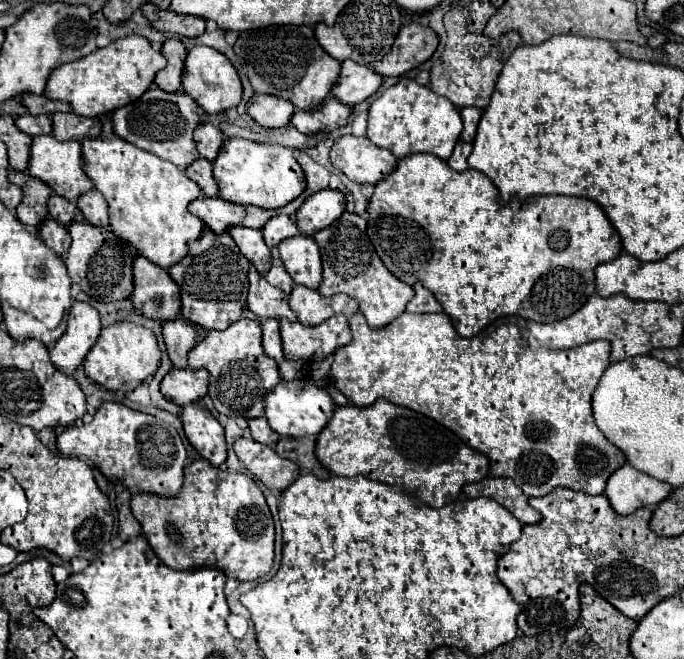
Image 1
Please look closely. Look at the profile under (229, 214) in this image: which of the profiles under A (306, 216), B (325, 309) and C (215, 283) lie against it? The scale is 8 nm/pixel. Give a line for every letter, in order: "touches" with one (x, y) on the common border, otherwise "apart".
A: apart
B: apart
C: touches (214, 231)

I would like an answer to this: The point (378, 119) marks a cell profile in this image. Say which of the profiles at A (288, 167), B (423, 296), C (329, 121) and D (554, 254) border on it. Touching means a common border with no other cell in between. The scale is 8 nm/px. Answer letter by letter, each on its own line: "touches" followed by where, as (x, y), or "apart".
A: apart
B: apart
C: apart
D: touches (424, 152)

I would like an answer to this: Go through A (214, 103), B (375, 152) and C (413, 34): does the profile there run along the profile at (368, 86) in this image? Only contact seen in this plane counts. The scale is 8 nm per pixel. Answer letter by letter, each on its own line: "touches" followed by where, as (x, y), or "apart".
A: apart
B: apart
C: touches (377, 73)

